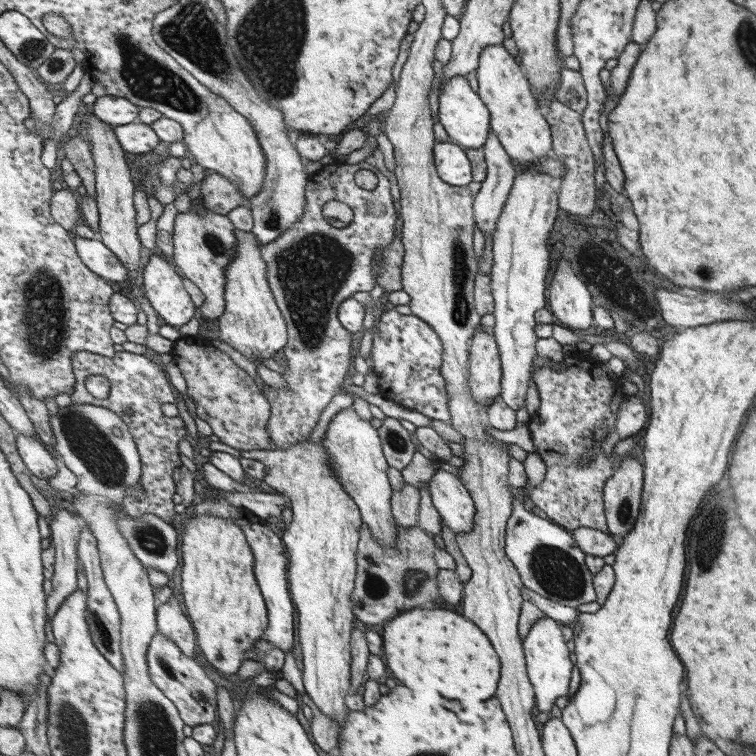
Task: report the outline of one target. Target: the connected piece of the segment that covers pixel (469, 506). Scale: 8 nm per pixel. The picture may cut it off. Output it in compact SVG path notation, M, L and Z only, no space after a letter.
M440 468L430 479L429 487L442 522L456 534L469 533L476 523L477 508L461 479Z

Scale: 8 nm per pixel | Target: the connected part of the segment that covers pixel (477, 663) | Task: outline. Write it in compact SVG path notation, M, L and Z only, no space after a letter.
M408 610L406 614L400 614L384 628L384 654L386 666L404 686L414 688L418 682L428 682L450 700L488 700L494 696L500 678L500 660L486 634L468 618L450 610Z

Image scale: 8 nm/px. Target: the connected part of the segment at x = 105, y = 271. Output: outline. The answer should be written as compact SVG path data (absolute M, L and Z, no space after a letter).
M75 234L83 261L98 274L114 282L124 282L131 270L123 260L103 241L90 240Z

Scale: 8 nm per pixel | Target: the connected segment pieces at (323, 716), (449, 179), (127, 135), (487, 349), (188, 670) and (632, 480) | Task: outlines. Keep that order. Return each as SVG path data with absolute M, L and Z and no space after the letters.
M299 693L299 696L302 703L307 704L312 709L314 716L311 728L317 746L325 755L334 755L339 744L339 724L334 722L333 718L330 718L328 714L318 707L308 693Z
M444 141L433 146L440 178L453 187L467 186L473 181L472 163L468 162L464 151L453 141Z
M130 123L115 127L121 143L132 157L152 153L162 143L161 136L151 124Z
M482 326L478 328L476 336L471 341L472 357L469 361L469 388L470 394L478 401L482 408L487 409L494 398L501 394L501 381L502 381L502 365L500 360L500 353L498 343L493 335L492 328Z
M158 633L150 645L149 665L154 682L179 706L187 724L194 728L202 724L216 725L220 720L218 682L212 680L208 670L198 662L198 659L186 656L167 634Z
M620 456L617 472L609 478L604 490L605 515L611 534L626 537L637 524L644 484L643 465L631 456Z

